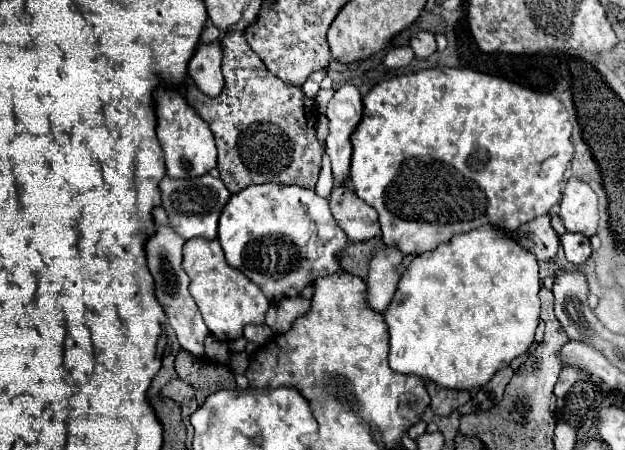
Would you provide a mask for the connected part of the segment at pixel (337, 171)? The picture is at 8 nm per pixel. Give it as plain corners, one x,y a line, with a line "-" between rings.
345,84
337,88
335,96
327,104
329,118
329,136
327,136
327,152
331,156
333,178
337,184
349,184
349,168
351,168
351,142
349,136
359,124
363,114
361,94
353,84

